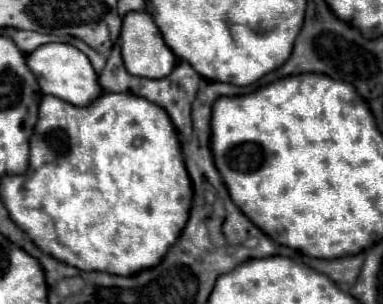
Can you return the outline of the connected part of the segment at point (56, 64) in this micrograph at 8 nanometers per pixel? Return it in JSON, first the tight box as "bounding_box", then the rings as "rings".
{"bounding_box":[27,43,101,105],"rings":[[[47,43],[35,49],[35,53],[27,55],[27,65],[35,73],[39,87],[45,95],[55,95],[73,105],[87,105],[95,97],[101,95],[101,87],[97,83],[97,73],[93,71],[89,59],[73,45],[67,43]]]}

